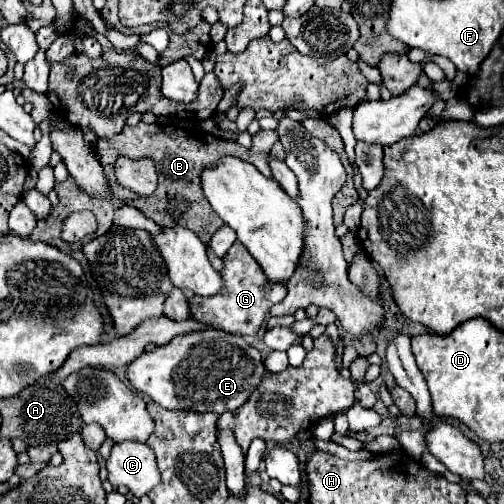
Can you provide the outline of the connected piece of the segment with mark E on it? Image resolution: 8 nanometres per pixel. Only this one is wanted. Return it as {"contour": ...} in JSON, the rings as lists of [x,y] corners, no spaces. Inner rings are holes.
{"contour":[[[212,328],[174,336],[170,344],[144,352],[128,366],[128,380],[156,404],[168,410],[178,408],[216,414],[240,408],[264,376],[266,366],[254,346],[242,336]]]}

